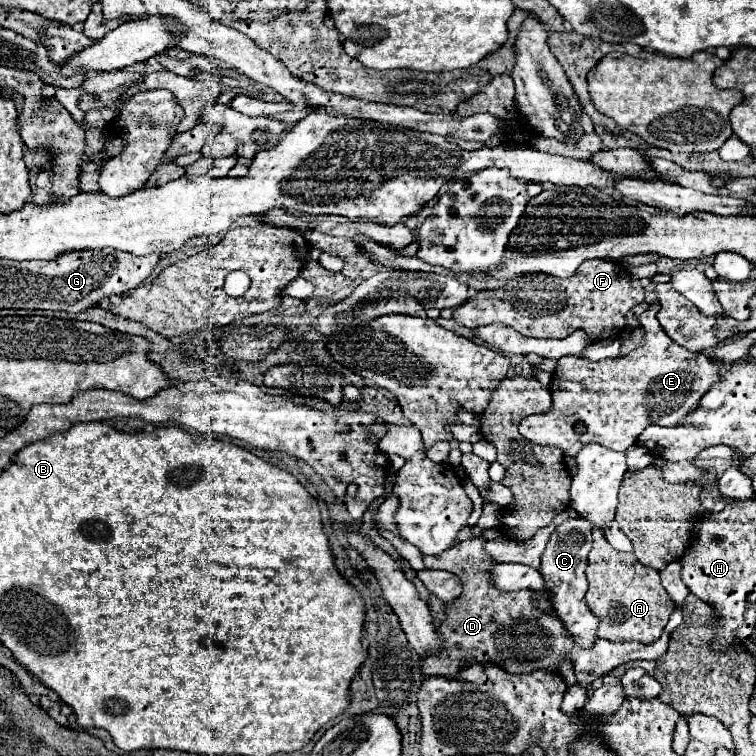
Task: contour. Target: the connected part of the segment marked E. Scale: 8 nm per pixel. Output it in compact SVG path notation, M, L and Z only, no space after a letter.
M653 303L645 313L641 313L639 321L645 329L643 345L619 359L603 359L603 361L589 361L585 357L563 357L557 361L551 393L553 393L553 407L547 413L525 417L519 425L519 433L537 445L555 445L563 449L565 455L575 457L587 443L599 443L613 451L625 451L629 445L637 443L641 431L649 425L665 425L675 427L685 415L695 411L703 399L703 395L721 381L719 365L707 357L705 353L693 353L685 347L673 343L667 333L659 327L655 313L659 311L659 303Z

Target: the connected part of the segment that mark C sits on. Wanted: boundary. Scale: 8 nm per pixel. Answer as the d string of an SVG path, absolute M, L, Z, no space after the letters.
M581 515L565 519L551 533L549 543L541 555L541 567L539 567L539 573L543 575L543 579L547 583L547 591L553 593L555 613L563 619L567 631L575 637L575 641L581 647L589 647L597 639L597 623L599 623L599 617L595 617L583 601L583 597L587 593L587 579L585 579L587 555L589 555L591 543L593 543L591 529L593 529L593 525Z

